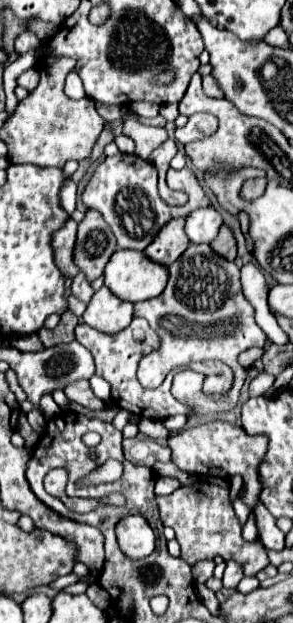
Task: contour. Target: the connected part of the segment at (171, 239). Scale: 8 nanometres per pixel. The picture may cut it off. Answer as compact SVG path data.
M185 219L169 221L157 233L157 239L153 239L153 243L145 249L145 255L161 265L173 263L189 245L189 239L187 239L183 227L185 227Z

